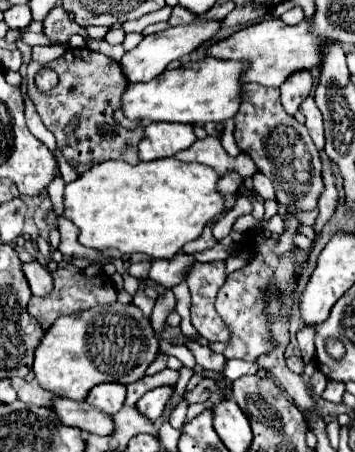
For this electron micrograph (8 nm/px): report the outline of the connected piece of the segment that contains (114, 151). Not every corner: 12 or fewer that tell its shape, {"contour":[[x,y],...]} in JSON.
{"contour":[[87,47],[47,63],[59,83],[27,95],[83,175],[109,159],[139,163],[143,127],[115,121],[127,79]]}

